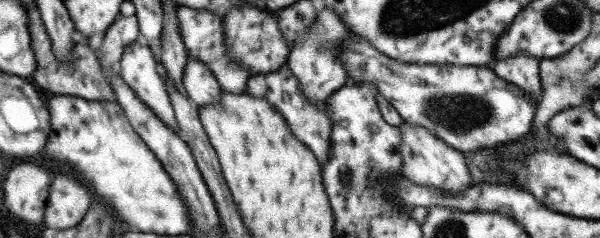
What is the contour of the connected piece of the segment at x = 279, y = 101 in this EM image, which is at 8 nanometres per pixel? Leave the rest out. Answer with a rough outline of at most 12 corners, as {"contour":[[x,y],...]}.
{"contour":[[285,65],[252,74],[244,91],[266,99],[319,162],[330,119],[305,99]]}

